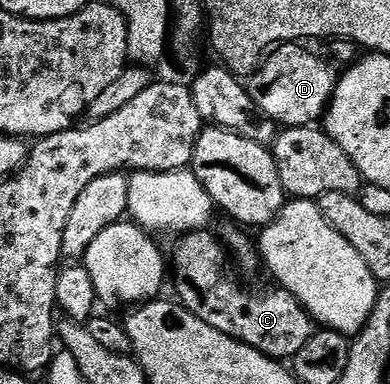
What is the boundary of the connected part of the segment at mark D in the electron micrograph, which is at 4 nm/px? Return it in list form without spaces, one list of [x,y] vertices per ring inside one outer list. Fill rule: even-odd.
[[[301,42],[284,43],[263,58],[262,66],[249,76],[248,90],[255,108],[265,118],[274,120],[283,128],[308,127],[325,116],[334,86],[340,75],[333,71],[318,55],[309,51]]]

